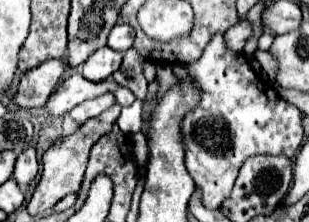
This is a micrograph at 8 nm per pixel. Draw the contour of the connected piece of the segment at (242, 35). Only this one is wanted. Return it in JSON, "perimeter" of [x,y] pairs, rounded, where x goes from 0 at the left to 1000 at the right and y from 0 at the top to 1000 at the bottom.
{"perimeter":[[[783,90],[783,99],[770,99],[764,117],[751,117],[751,126],[725,153],[725,180],[738,189],[738,225],[777,234],[777,225],[790,216],[803,162],[809,162],[809,117],[803,117],[803,99]]]}

